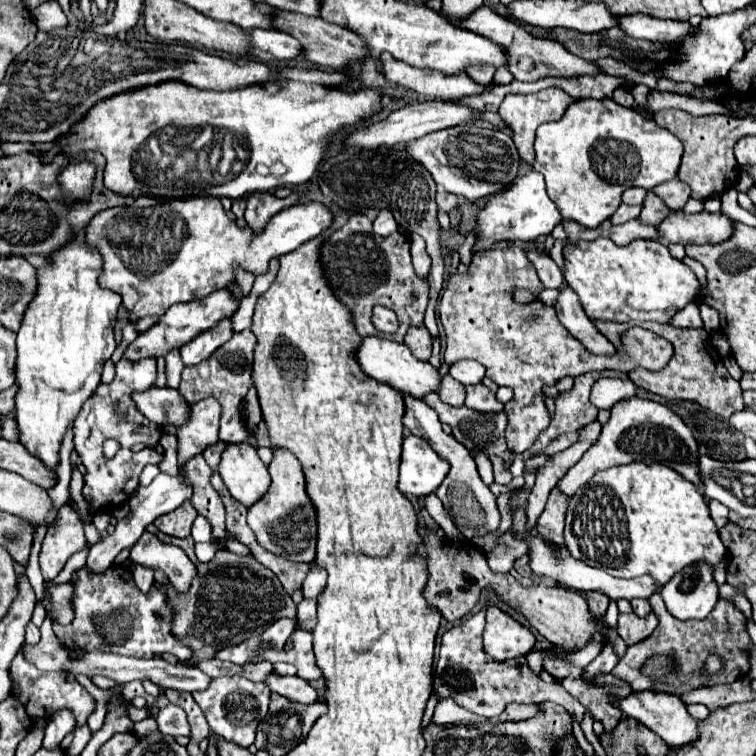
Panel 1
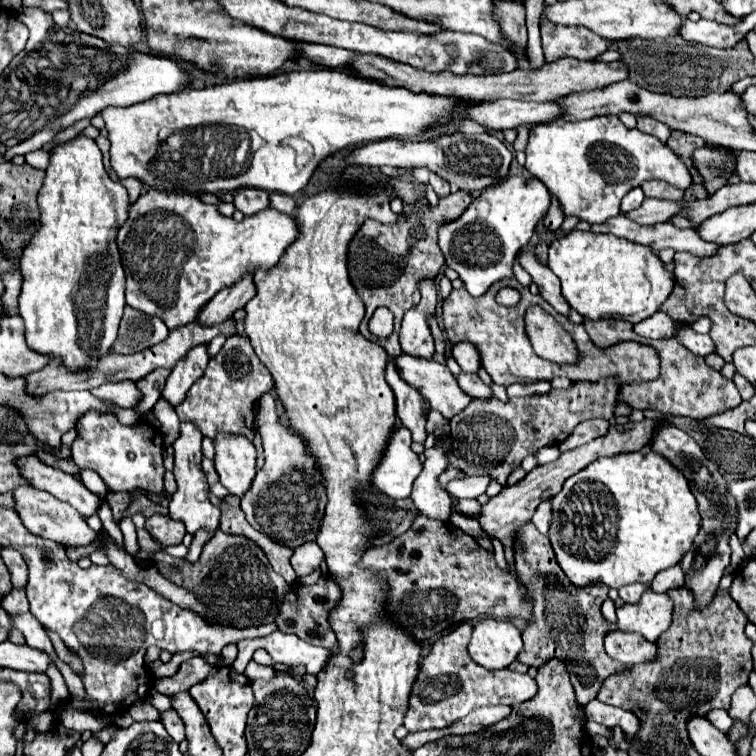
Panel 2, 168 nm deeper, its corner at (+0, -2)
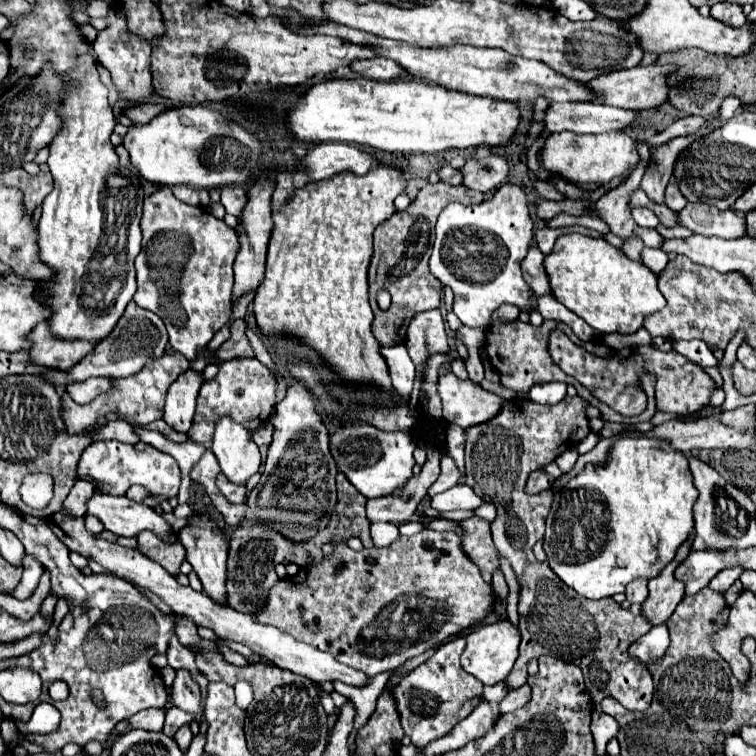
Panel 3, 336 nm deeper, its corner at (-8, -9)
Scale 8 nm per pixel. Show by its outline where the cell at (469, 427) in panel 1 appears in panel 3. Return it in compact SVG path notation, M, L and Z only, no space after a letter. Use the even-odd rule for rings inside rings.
M579 395L565 397L551 407L527 399L503 403L493 419L473 425L465 433L465 483L487 503L497 505L497 517L491 525L495 547L511 563L521 585L521 647L519 659L505 679L509 687L515 689L527 683L527 665L531 659L551 655L581 667L593 703L615 697L627 709L645 711L653 697L653 677L647 667L639 667L639 663L627 655L627 647L645 635L651 625L643 617L635 617L631 611L619 607L613 597L599 601L583 599L551 571L549 563L539 563L533 553L533 545L543 539L553 493L541 491L533 497L525 495L527 477L541 465L555 461L565 449L577 447L579 441L591 433L587 407L589 403Z

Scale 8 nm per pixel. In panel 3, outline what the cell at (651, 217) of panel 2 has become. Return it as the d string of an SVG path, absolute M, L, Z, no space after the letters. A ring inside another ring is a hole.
M687 203L685 209L681 209L677 213L677 225L691 229L693 233L705 235L705 237L721 237L721 239L737 239L737 237L745 237L745 219L735 215L733 211L719 211L717 207L709 205L709 203Z

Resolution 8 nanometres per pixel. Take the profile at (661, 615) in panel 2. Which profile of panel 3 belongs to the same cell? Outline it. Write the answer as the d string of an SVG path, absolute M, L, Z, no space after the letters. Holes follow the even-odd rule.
M691 539L687 543L683 543L683 547L679 547L675 559L659 573L659 577L655 577L655 579L649 581L649 597L643 603L641 615L653 627L665 625L671 619L675 607L679 605L679 601L685 595L685 587L683 587L683 583L675 581L673 571L689 555L689 551L691 551Z

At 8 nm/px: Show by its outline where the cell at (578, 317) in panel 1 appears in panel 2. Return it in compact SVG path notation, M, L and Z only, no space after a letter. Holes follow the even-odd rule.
M523 248L521 254L519 254L519 264L531 274L533 282L537 284L539 288L539 294L563 316L569 314L569 304L567 300L563 298L561 294L561 288L559 288L559 278L549 270L547 264L543 264L537 254L535 254L535 248Z

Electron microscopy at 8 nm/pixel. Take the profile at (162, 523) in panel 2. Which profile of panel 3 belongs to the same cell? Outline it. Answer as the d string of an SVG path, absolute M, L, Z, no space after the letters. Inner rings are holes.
M141 531L137 539L139 539L139 551L143 555L147 555L153 561L157 561L171 575L179 573L179 565L185 559L185 547L181 545L179 539L163 541L153 531Z

